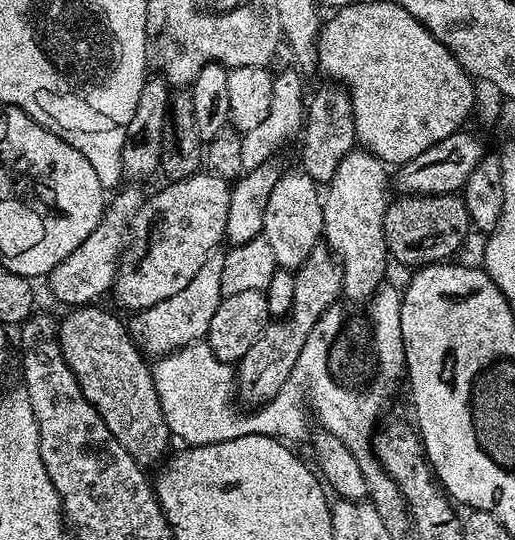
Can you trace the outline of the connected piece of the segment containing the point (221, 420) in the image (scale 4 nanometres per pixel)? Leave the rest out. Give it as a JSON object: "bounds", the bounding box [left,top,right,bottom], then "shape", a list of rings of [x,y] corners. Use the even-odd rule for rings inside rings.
{"bounds":[152,342,310,445],"shape":[[[194,342],[183,346],[178,352],[160,357],[152,365],[152,370],[163,418],[170,433],[176,439],[178,436],[182,440],[182,445],[227,442],[251,434],[275,436],[282,442],[294,442],[293,440],[301,440],[305,435],[310,435],[309,420],[305,417],[306,401],[303,399],[306,395],[305,384],[301,376],[295,372],[291,378],[287,378],[289,388],[279,390],[275,398],[263,405],[252,410],[242,410],[235,403],[234,365],[225,364],[219,358],[215,358],[207,342]]]}

